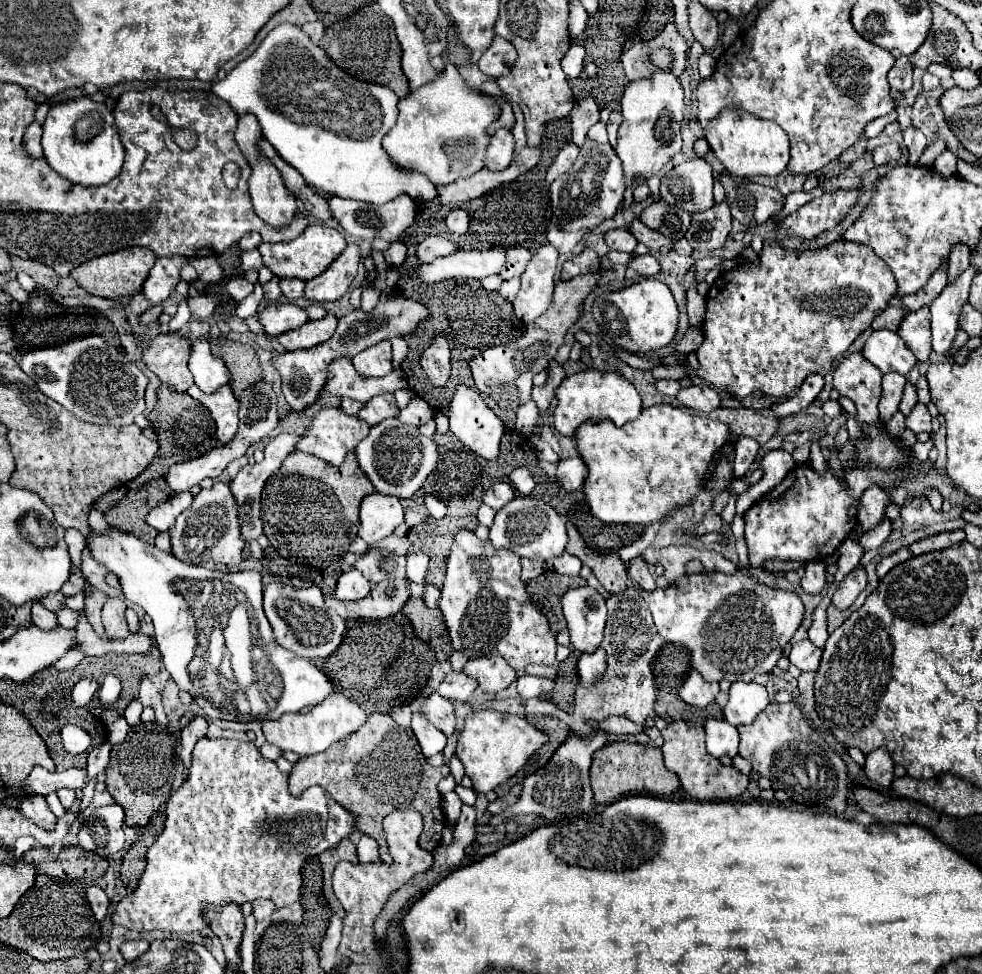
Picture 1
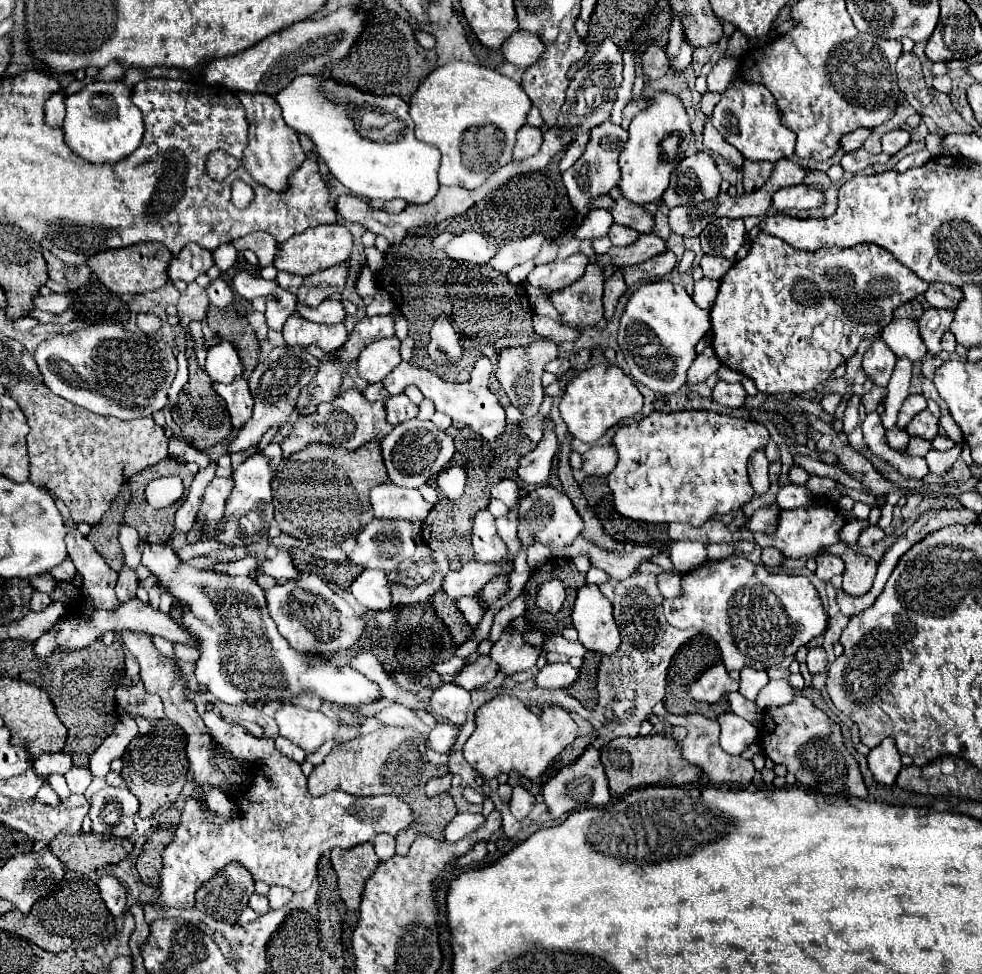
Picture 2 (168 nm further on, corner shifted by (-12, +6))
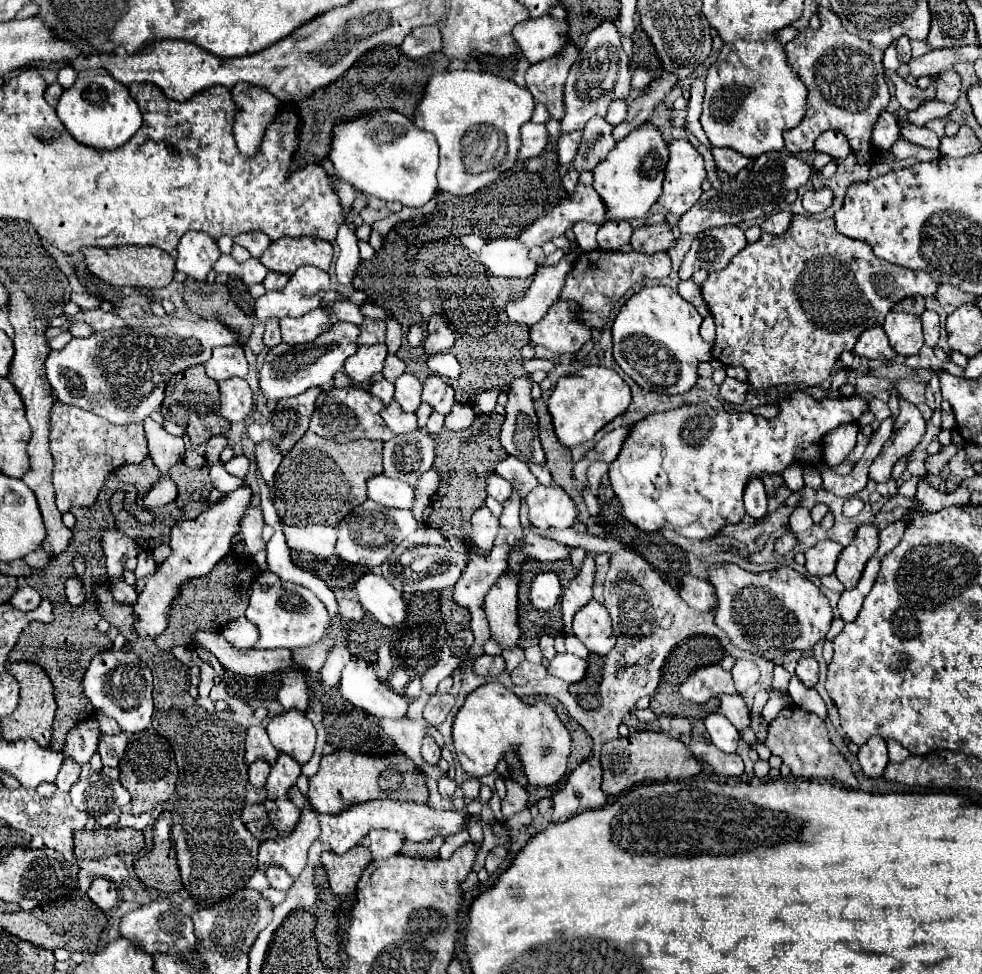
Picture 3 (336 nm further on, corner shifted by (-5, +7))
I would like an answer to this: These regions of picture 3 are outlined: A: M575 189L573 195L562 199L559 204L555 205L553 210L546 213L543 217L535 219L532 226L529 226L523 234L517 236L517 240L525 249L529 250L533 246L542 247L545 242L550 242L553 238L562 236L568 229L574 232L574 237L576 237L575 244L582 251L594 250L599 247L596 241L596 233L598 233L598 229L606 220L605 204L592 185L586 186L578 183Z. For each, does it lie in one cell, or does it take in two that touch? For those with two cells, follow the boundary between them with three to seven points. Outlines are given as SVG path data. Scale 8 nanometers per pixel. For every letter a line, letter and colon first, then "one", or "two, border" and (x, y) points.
A: two, border (601, 224), (581, 220), (576, 222), (571, 229)

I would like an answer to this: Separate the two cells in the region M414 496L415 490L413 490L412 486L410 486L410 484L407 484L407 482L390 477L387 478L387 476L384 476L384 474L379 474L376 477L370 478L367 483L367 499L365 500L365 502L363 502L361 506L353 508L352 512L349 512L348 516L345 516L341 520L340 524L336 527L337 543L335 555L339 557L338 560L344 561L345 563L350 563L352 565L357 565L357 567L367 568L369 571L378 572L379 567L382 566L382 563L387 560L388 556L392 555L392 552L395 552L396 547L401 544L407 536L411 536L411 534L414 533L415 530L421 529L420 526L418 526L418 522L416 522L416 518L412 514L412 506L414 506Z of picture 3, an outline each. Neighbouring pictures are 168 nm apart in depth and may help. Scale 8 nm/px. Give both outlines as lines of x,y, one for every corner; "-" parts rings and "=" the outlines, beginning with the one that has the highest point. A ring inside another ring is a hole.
384,474
370,478
367,483
367,499
380,506
392,509
412,511
415,490
402,480
393,479
=
366,499
361,506
357,506
356,508
353,508
352,512
349,512
348,516
345,516
339,525
336,527
337,529
337,543
336,543
336,549
335,549
335,555
337,555
339,558
338,560
344,561
345,563
350,563
352,565
357,565
357,567
363,567
367,568
369,571
375,571
378,572
378,569
380,566
382,566
382,563
387,560
388,556
392,555
392,552
395,552
396,547
402,543
403,540
407,536
411,536
412,533
415,532
415,530
421,529
420,526
418,526
418,522
416,522
416,518
413,516
412,511
405,510
405,509
392,509
392,508
386,508
385,506
380,506
380,504
376,504
376,502
373,502
373,500

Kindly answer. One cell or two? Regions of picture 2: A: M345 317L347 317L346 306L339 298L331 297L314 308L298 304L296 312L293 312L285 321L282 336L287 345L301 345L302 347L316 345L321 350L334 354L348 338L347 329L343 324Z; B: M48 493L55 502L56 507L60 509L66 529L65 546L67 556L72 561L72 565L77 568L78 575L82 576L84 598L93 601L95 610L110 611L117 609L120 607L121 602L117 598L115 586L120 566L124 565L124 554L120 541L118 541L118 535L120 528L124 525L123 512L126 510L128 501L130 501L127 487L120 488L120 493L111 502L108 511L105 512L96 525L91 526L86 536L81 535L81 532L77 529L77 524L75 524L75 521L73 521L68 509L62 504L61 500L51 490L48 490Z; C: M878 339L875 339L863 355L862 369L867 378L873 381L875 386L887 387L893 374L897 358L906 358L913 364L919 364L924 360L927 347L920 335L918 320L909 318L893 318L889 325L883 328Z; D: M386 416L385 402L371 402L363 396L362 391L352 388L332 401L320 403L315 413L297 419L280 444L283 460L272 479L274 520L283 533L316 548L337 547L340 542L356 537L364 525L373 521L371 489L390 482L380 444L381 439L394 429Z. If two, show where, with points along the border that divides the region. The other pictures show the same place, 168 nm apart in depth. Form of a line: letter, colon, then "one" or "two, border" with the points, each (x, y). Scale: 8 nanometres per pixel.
A: two, border (295, 312), (317, 322), (327, 324), (342, 323)
B: two, border (86, 536), (96, 552), (117, 572)
C: two, border (881, 336), (882, 340), (898, 357)
D: two, border (379, 442), (371, 440), (353, 450), (324, 442), (310, 442), (287, 458), (283, 458)

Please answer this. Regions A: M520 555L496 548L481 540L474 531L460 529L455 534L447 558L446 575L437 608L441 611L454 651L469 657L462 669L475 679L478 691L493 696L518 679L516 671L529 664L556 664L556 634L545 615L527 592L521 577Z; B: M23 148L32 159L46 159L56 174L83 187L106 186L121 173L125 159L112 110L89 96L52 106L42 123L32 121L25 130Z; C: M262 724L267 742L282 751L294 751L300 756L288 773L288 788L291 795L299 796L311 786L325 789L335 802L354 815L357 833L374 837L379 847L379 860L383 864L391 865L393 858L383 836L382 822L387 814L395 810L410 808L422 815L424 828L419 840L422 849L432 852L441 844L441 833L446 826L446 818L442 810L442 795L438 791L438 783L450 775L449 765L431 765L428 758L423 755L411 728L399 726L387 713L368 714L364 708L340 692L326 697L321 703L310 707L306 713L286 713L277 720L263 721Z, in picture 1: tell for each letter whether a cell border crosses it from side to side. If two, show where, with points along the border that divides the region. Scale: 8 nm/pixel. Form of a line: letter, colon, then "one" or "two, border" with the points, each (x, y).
A: two, border (469, 660), (475, 657), (498, 655), (515, 671)
B: two, border (41, 123), (40, 145), (44, 157)
C: two, border (368, 714), (361, 726), (336, 740), (326, 749), (300, 757)

